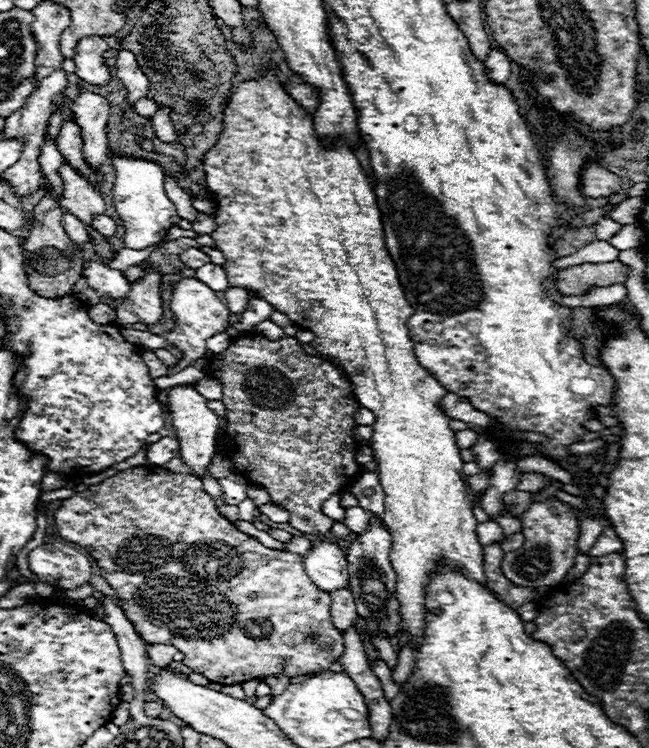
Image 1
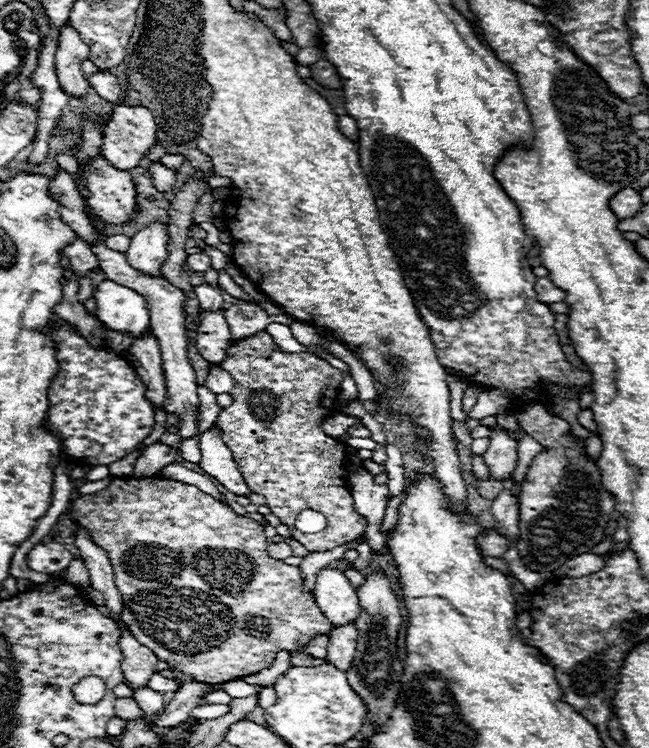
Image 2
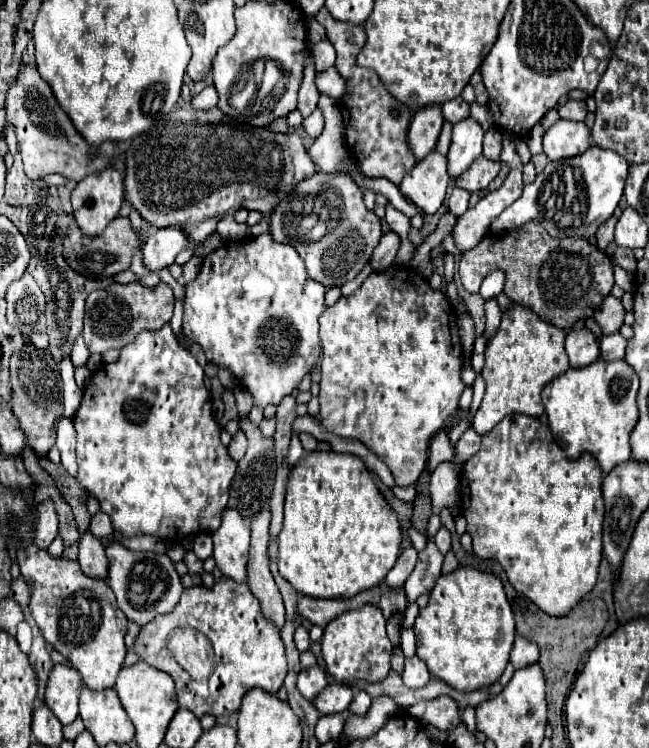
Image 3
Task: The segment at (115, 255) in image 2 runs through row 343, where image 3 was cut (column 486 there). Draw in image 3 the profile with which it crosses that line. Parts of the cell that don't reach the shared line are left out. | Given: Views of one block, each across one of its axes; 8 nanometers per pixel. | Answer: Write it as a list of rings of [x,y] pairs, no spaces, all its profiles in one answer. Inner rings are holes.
[[[478,156],[472,166],[456,178],[456,186],[468,192],[484,190],[500,172],[500,162],[492,162],[484,156]]]

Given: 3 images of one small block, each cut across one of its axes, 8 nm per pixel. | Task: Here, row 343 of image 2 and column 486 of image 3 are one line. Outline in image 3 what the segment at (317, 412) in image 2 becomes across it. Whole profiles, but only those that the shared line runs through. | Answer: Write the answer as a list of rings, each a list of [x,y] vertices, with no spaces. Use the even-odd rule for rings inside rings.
[[[532,220],[514,232],[500,234],[498,240],[486,236],[472,250],[466,250],[460,258],[460,280],[468,292],[476,294],[484,276],[498,268],[506,272],[504,292],[508,298],[528,306],[542,320],[564,330],[576,320],[592,316],[594,308],[614,286],[614,272],[606,252],[586,240],[552,238],[538,220]]]

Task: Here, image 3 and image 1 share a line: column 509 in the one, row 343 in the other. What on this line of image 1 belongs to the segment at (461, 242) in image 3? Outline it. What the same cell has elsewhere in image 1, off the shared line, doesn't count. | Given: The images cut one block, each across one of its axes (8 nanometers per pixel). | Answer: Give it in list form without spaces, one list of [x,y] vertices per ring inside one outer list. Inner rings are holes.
[[[182,278],[180,282],[176,282],[174,286],[174,294],[172,294],[172,312],[176,314],[176,322],[178,326],[166,334],[166,336],[156,336],[156,334],[140,334],[140,330],[132,330],[132,328],[120,328],[122,336],[136,344],[136,346],[144,346],[144,348],[164,348],[166,342],[172,342],[174,346],[178,346],[182,352],[184,352],[184,358],[180,358],[180,366],[174,368],[170,374],[176,374],[180,372],[182,368],[186,368],[192,360],[198,360],[198,358],[204,358],[208,354],[208,348],[206,348],[206,340],[212,338],[214,334],[218,332],[224,332],[226,326],[228,326],[228,318],[230,318],[230,310],[224,302],[218,300],[216,292],[208,290],[208,286],[204,284],[196,284],[194,278]]]

